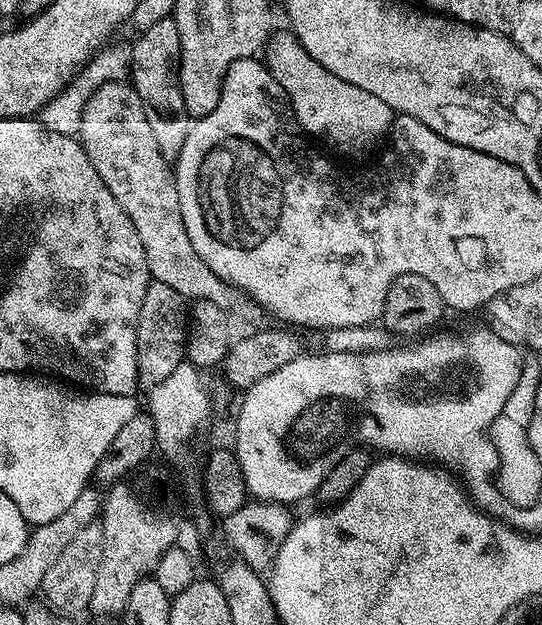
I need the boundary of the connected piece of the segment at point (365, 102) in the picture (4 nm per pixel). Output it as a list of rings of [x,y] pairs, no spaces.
[[[291,31],[273,32],[266,42],[266,64],[269,71],[278,79],[282,91],[292,104],[296,122],[309,138],[329,141],[336,149],[344,153],[360,153],[371,147],[375,141],[383,142],[389,136],[394,114],[382,99],[330,75],[326,67],[314,63],[302,47],[300,40]]]

